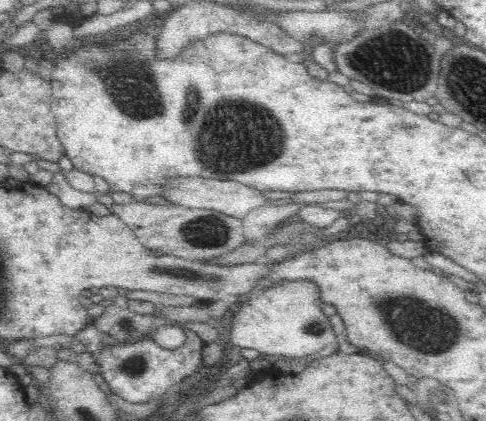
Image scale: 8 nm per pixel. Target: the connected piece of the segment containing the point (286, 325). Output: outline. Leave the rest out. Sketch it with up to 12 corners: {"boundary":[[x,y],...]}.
{"boundary":[[282,282],[242,299],[230,342],[270,358],[337,343],[318,286]]}

